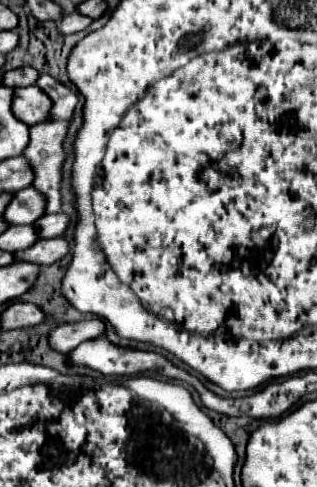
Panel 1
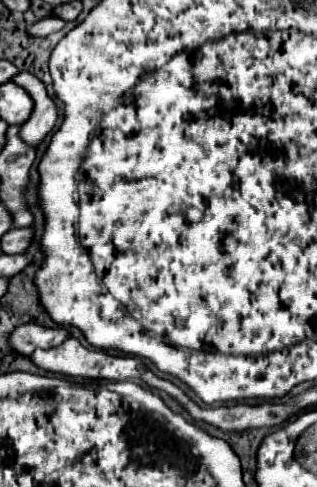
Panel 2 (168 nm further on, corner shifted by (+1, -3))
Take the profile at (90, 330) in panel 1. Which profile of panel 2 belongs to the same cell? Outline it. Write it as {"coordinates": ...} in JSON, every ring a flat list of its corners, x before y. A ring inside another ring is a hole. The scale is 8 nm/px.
{"coordinates":[[24,324,24,326,18,326,10,332,8,342,16,354,28,356,36,348,46,350,46,348,58,346,60,342,64,342,68,338,70,338,68,332,62,328,44,328,38,324]]}

